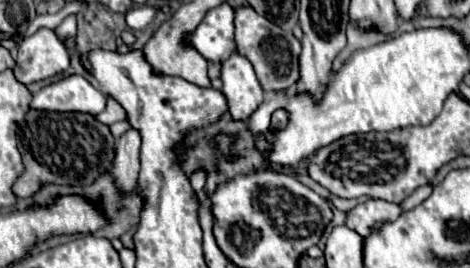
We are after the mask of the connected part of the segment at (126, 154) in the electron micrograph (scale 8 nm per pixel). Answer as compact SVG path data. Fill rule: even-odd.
M136 128L126 130L118 140L116 140L116 162L114 162L114 174L120 182L122 188L132 190L138 180L138 170L140 170L140 132Z

